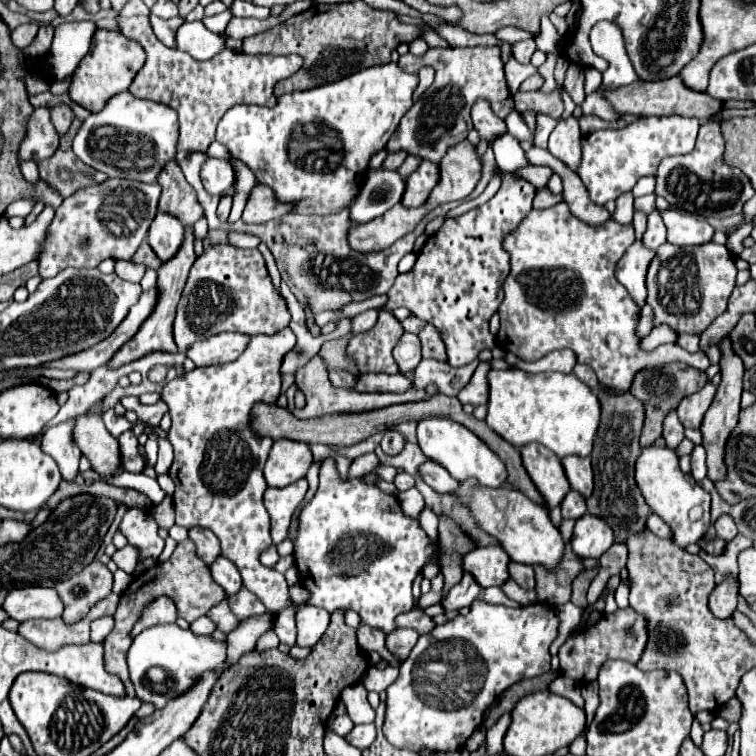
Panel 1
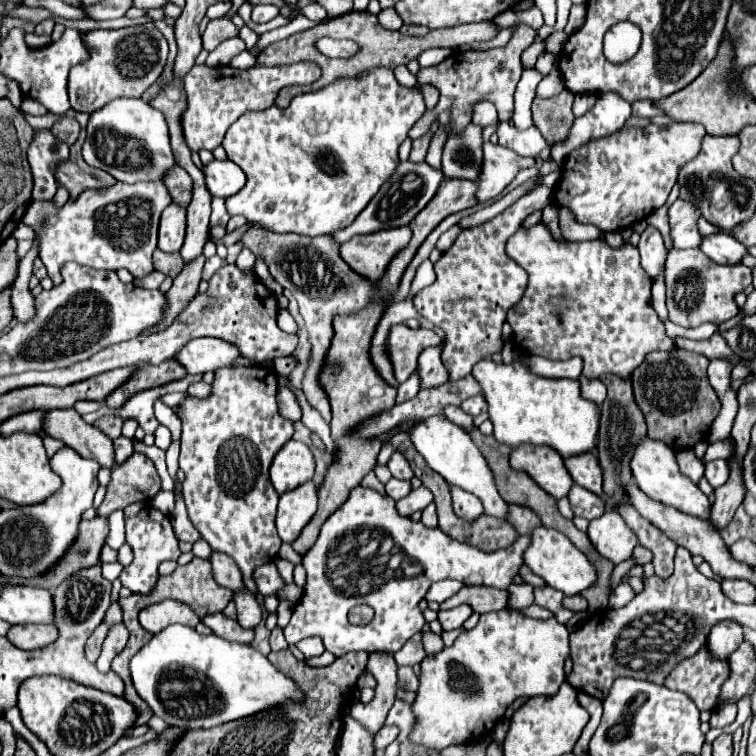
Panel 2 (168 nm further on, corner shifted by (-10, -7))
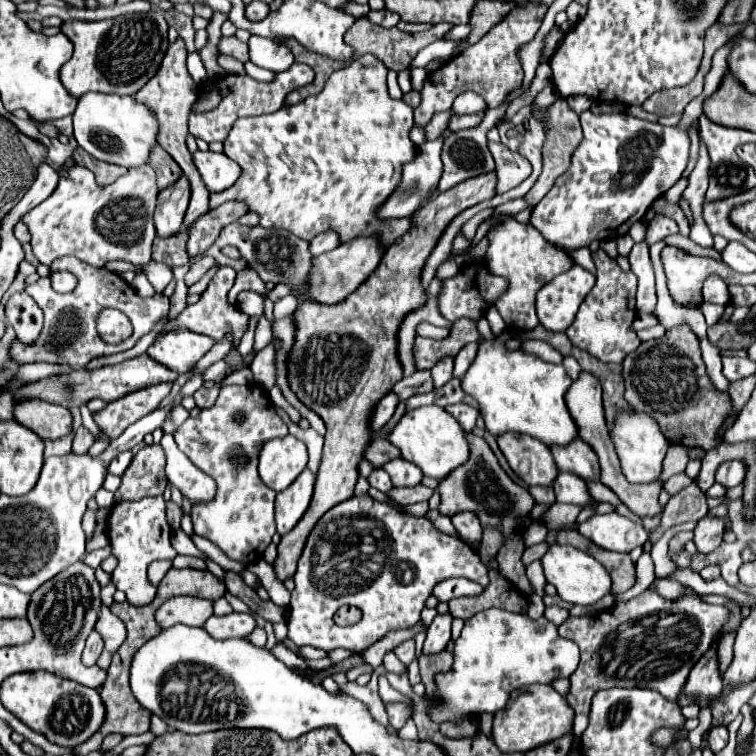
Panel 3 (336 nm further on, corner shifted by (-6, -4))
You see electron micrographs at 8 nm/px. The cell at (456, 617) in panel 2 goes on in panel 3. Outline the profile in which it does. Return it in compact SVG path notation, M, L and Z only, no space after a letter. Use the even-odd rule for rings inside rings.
M438 613L432 621L432 625L428 627L428 637L424 641L424 653L432 655L442 651L448 641L450 641L450 627L452 627L452 615L450 613Z

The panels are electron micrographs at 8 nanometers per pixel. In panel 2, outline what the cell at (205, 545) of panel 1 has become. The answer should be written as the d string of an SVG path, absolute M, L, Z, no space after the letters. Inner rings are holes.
M212 554L212 570L214 570L214 578L220 586L230 588L232 592L244 590L244 580L240 574L240 568L236 566L236 562L232 562L232 558L228 558L226 554Z

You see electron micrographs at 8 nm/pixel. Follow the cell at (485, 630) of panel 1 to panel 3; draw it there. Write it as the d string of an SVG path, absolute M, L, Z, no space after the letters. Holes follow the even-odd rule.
M488 609L488 611L482 611L480 615L474 615L472 619L466 621L466 625L464 625L464 629L462 629L462 635L456 639L456 643L454 643L454 665L452 665L452 671L446 671L444 675L436 675L436 691L438 691L438 693L436 693L436 699L428 699L428 695L424 695L424 699L426 699L426 703L428 703L428 715L430 715L430 719L432 719L434 723L440 725L442 721L462 723L462 721L464 721L466 717L470 717L470 715L496 713L496 711L500 711L500 709L506 707L506 703L508 703L512 691L516 691L516 689L520 689L520 687L536 685L536 683L548 683L548 685L550 685L554 679L570 677L572 671L576 671L576 667L578 667L578 659L580 659L580 655L578 655L578 647L576 647L576 643L572 643L572 641L560 637L556 625L550 623L548 619L544 619L544 617L540 617L540 619L530 619L528 615L508 613L508 611L500 611L500 609Z

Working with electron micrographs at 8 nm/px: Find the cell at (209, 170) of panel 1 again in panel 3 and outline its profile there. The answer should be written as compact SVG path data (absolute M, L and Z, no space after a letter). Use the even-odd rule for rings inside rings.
M196 151L192 155L192 159L194 159L194 165L198 167L202 181L210 193L232 187L236 183L236 179L240 177L240 165L236 165L224 153Z

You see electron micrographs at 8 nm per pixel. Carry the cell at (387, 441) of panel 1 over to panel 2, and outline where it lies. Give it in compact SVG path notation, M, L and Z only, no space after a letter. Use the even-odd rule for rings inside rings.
M394 452L394 454L392 454L392 458L390 458L390 462L388 462L388 470L390 470L392 476L398 478L398 480L410 480L410 478L414 476L414 472L412 472L410 464L406 462L406 458L402 456L402 452Z

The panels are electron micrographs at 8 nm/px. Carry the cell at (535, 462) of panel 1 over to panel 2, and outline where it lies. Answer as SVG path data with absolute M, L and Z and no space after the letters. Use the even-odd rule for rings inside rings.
M520 444L510 452L510 468L526 472L542 490L556 500L564 498L572 486L572 478L564 460L548 446Z

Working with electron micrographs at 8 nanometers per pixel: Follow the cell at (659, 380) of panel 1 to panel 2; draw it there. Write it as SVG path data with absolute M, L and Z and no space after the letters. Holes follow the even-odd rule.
M678 348L672 352L650 352L632 372L634 398L644 412L650 438L668 442L672 450L686 450L706 440L720 410L720 400L708 382L706 368L706 356Z

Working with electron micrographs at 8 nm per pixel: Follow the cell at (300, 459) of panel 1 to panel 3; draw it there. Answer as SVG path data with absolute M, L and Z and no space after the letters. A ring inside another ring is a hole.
M292 435L282 439L266 441L260 451L260 477L262 481L274 489L286 489L304 469L308 463L308 451L302 441Z

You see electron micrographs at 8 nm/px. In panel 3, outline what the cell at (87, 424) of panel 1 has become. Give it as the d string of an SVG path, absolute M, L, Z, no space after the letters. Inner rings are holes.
M24 399L14 405L14 417L42 439L60 439L72 433L72 415L62 405L42 399Z

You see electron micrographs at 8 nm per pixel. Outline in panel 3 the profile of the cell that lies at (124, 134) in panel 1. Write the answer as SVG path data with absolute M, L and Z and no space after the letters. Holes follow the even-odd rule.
M86 93L78 99L78 107L74 111L74 137L78 145L98 161L122 165L126 169L146 165L152 147L156 145L156 135L156 115L152 115L152 111L134 97Z

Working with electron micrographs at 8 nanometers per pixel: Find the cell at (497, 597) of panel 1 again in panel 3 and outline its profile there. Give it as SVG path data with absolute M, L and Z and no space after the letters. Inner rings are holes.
M546 607L544 617L546 617L548 621L552 621L554 625L560 625L560 623L568 617L568 611L566 611L566 609L560 609L560 607Z

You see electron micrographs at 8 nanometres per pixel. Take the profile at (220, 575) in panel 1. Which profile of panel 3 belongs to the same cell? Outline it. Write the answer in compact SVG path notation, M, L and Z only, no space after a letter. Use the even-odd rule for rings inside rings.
M230 613L226 617L210 617L204 623L204 629L214 639L230 639L230 637L246 637L256 627L256 621L250 613Z

